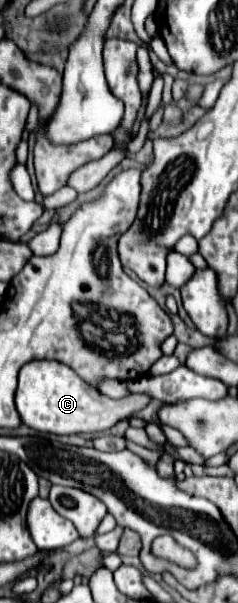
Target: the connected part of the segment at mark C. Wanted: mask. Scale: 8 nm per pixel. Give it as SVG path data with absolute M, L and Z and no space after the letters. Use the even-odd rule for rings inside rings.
M30 361L20 369L16 389L16 409L24 425L36 431L54 435L98 433L114 427L120 419L140 411L150 401L148 395L128 395L124 399L110 399L96 387L82 381L70 367L60 361Z

